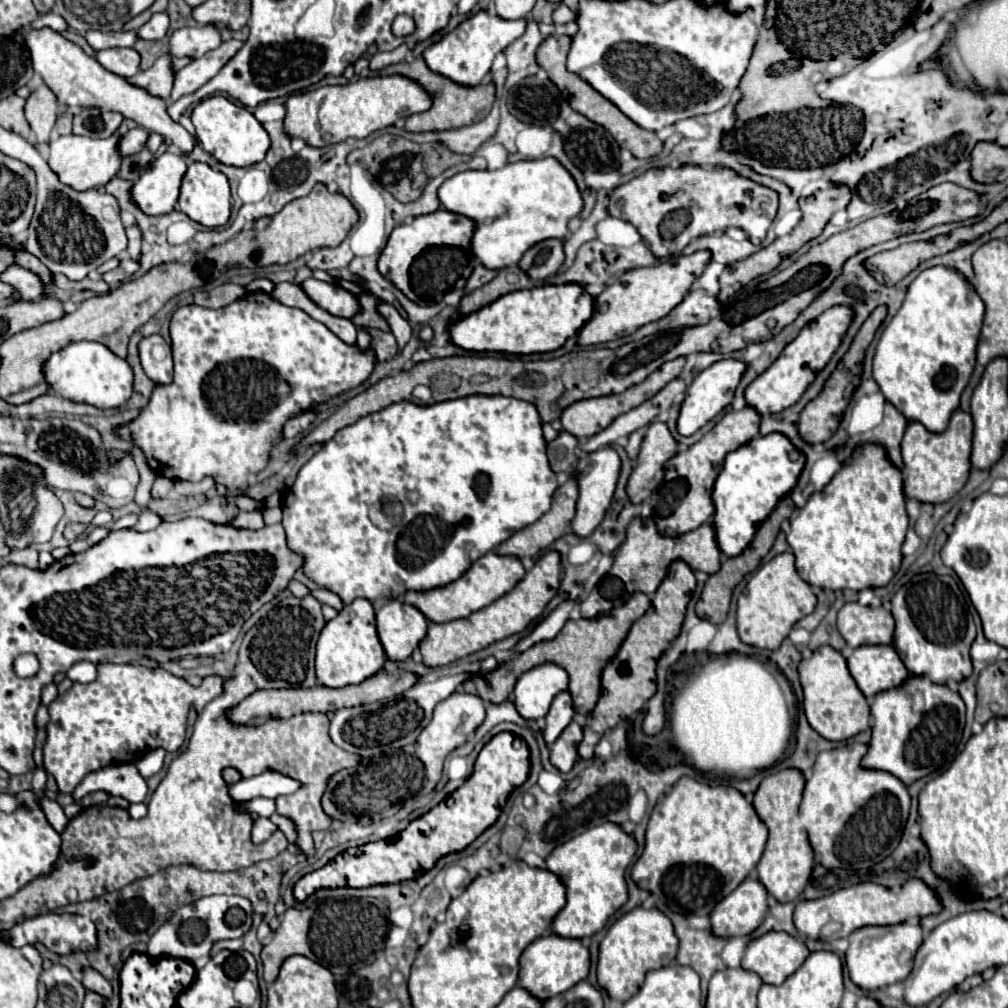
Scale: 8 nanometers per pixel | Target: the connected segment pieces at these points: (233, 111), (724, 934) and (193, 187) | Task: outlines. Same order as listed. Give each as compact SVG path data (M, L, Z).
M209 96L201 100L191 114L191 122L195 126L197 140L205 152L215 156L219 162L229 166L253 166L261 162L271 146L267 130L261 126L261 122L241 104L225 98L225 96Z
M749 876L729 896L725 896L709 914L711 932L719 938L737 938L751 934L767 912L767 890Z
M193 162L187 168L187 174L183 178L183 186L181 186L177 204L179 204L181 212L185 212L191 220L195 220L207 228L225 226L229 222L229 214L231 214L231 192L229 192L227 176L219 170L213 170L209 164Z

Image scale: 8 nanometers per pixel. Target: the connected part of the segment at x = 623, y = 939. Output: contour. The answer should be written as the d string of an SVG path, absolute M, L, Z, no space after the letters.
M635 908L621 916L607 932L603 942L599 944L599 960L597 960L597 982L613 1000L627 1002L641 988L645 974L649 970L659 970L669 966L675 960L675 950L679 948L679 940L675 938L671 920L659 912L657 908L645 910Z

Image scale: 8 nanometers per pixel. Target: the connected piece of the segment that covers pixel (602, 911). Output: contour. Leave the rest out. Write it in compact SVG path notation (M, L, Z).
M605 822L603 826L595 826L571 840L567 840L565 844L559 844L545 860L547 870L553 872L555 876L559 876L559 880L565 884L567 888L567 904L563 906L563 910L553 918L551 930L557 936L563 938L589 938L595 932L603 930L603 926L607 924L609 916L619 910L625 902L627 902L627 884L625 884L625 868L629 866L629 862L633 860L637 850L637 844L633 840L633 836L625 834L619 826Z

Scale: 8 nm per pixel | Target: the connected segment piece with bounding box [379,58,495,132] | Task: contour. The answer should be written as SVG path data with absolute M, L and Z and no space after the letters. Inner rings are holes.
M417 58L413 62L399 62L399 64L391 64L387 68L383 68L379 72L381 76L391 76L391 74L401 74L407 78L413 78L415 82L419 82L431 96L433 96L433 106L427 112L421 114L413 114L407 118L405 130L409 132L429 132L429 130L451 130L451 128L459 128L459 126L469 126L475 124L479 120L483 120L493 106L495 100L495 84L479 84L479 86L463 86L457 84L449 78L443 78L441 74L435 74L427 68L423 58Z

